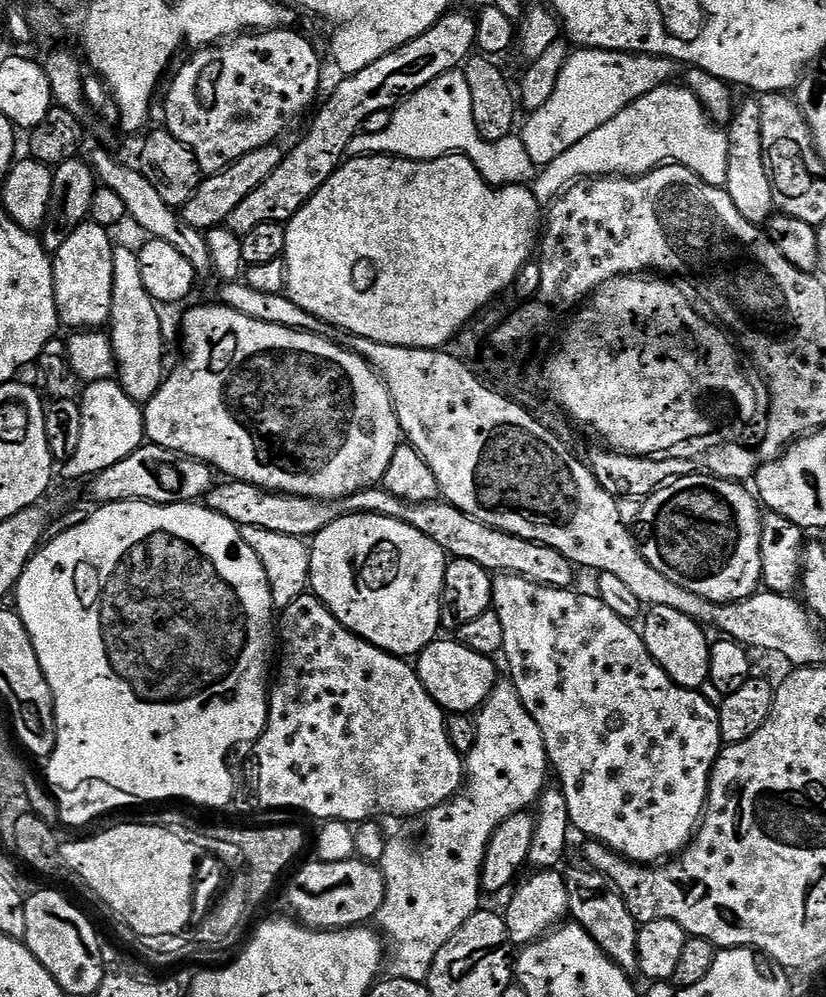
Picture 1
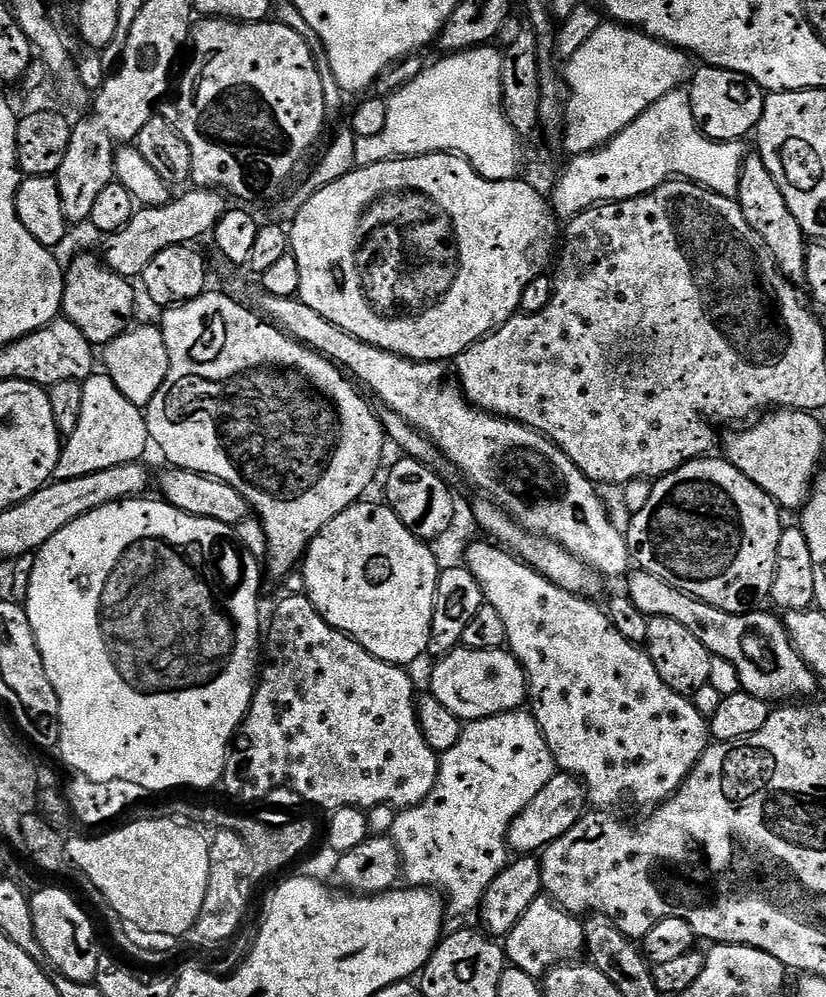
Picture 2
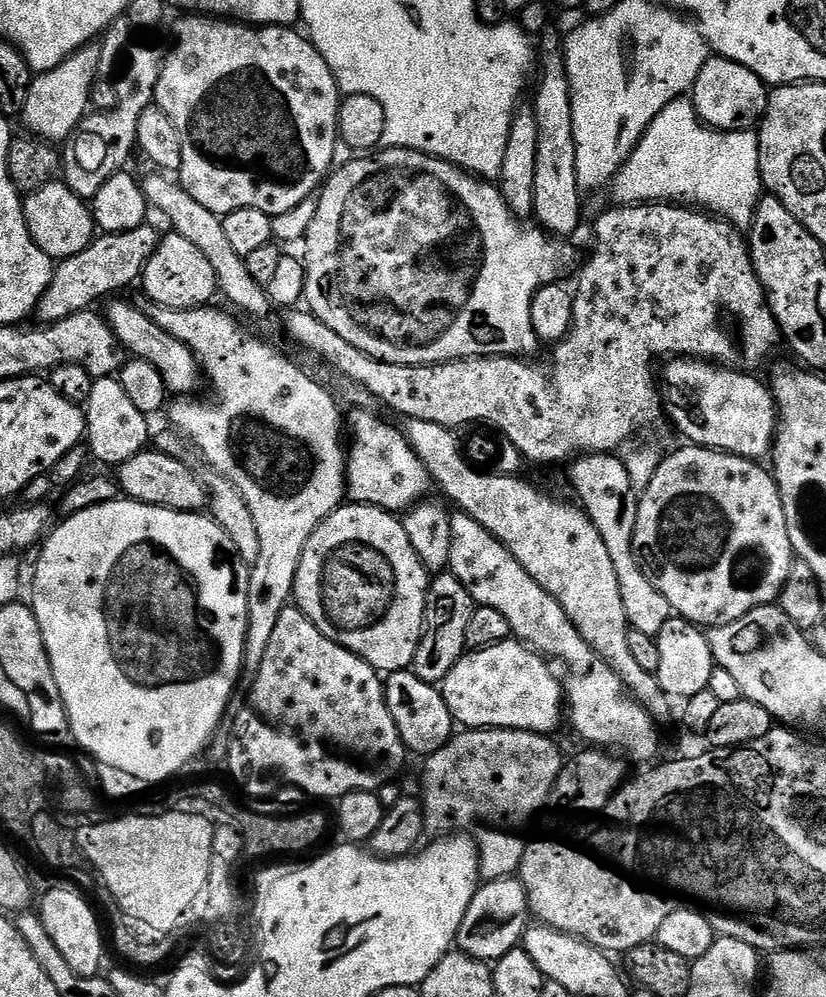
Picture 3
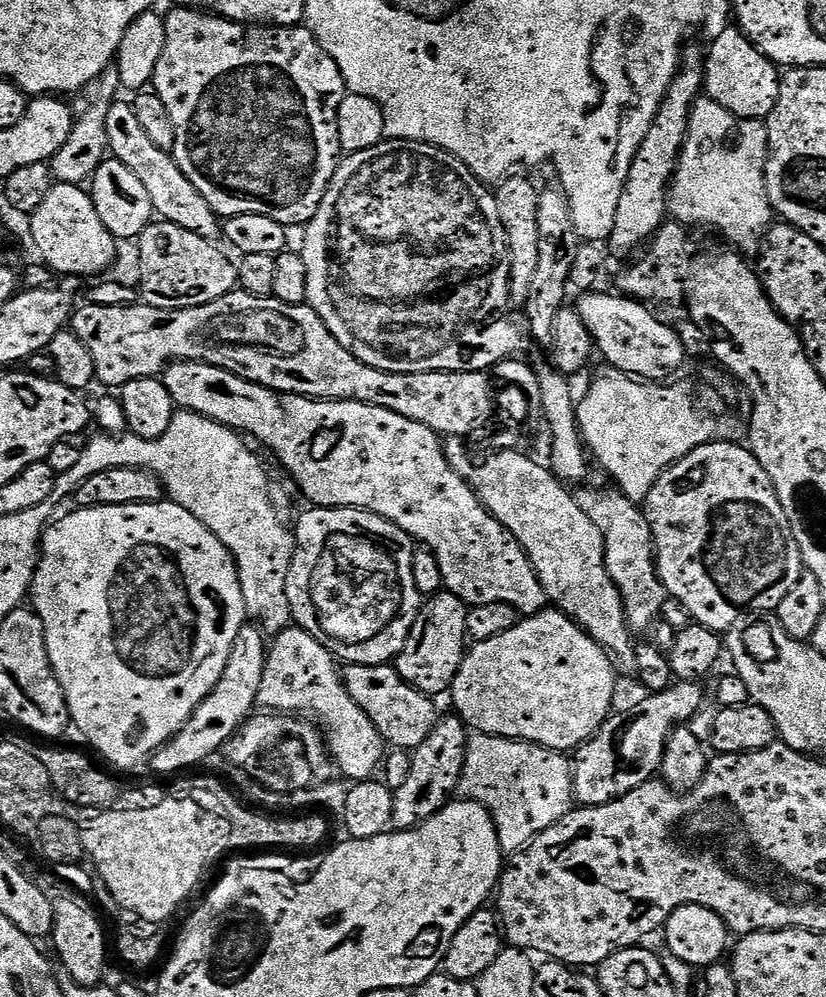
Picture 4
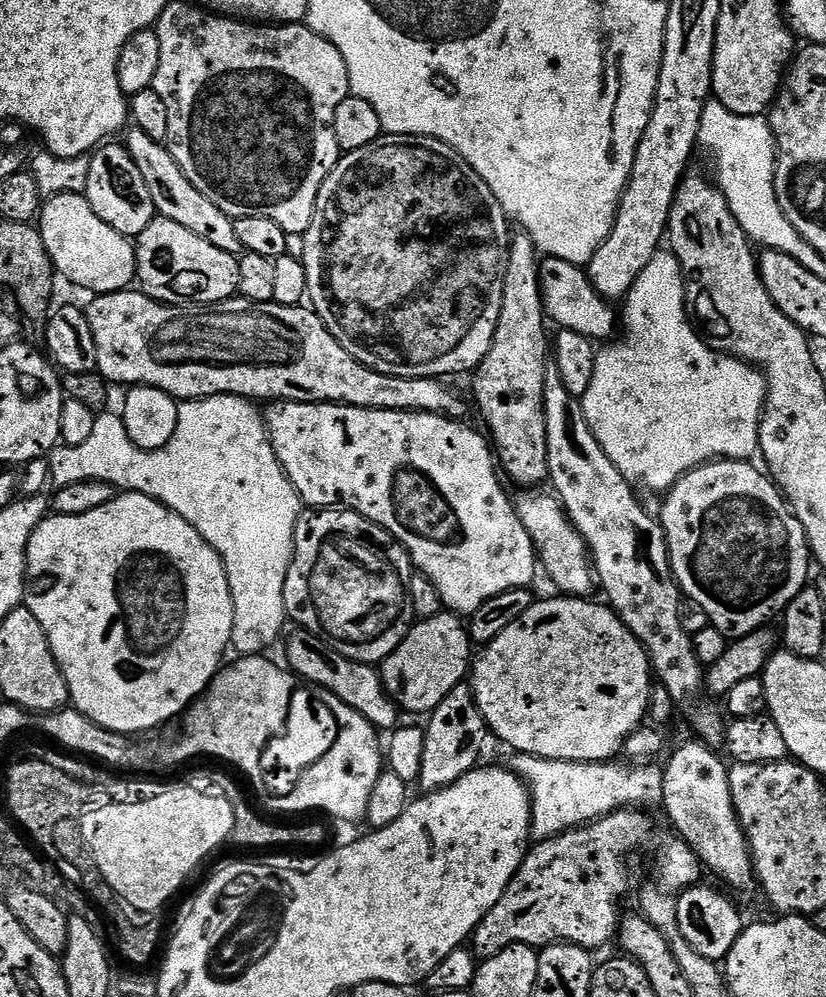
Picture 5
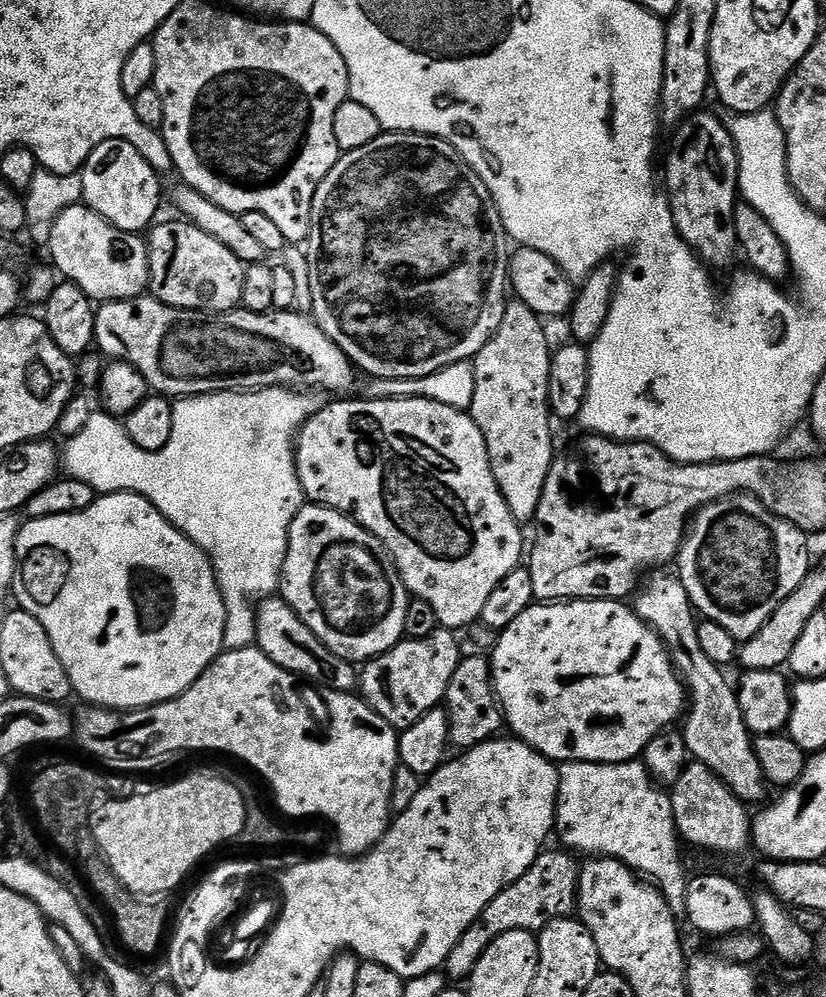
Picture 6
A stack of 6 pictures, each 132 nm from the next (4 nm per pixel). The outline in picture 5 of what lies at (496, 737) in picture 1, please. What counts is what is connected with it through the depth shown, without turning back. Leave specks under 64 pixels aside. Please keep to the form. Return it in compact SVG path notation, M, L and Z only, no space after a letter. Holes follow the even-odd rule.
M516 754L513 757L513 760L510 761L512 771L528 785L528 791L532 793L532 840L536 842L548 840L552 836L560 836L572 828L580 828L583 824L590 824L593 820L601 820L601 818L608 816L612 812L616 812L619 808L640 808L641 806L648 806L644 804L659 805L664 799L664 769L652 762L640 762L633 766L628 762L623 762L624 764L616 764L620 762L587 764L586 762L574 762L573 760L544 760L540 756L525 756L523 754Z

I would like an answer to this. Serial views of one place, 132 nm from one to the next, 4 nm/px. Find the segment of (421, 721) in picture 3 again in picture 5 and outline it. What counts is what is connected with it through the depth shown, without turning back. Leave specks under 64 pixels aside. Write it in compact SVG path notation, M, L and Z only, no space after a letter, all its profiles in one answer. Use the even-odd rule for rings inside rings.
M296 630L296 633L290 636L287 637L286 664L301 681L309 680L320 688L329 688L337 696L335 699L339 703L358 710L358 714L362 714L377 730L392 730L397 727L396 719L402 716L401 709L397 708L396 703L388 696L380 673L373 665L346 658L338 650L334 650L331 642L315 632Z

